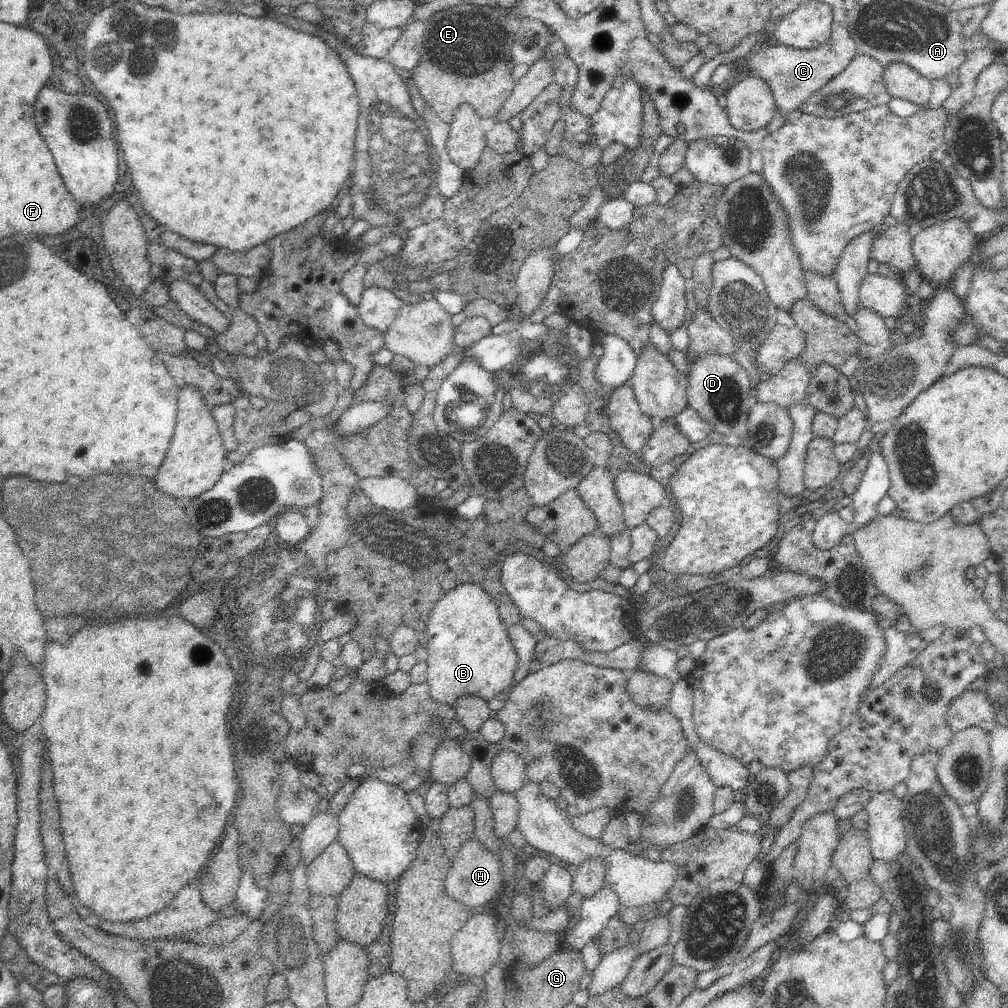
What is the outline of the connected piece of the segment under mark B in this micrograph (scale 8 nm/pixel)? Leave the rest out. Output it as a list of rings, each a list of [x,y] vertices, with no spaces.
[[[464,583],[444,595],[429,612],[422,642],[428,649],[427,684],[430,696],[442,710],[451,713],[456,701],[465,696],[479,696],[490,702],[501,692],[508,691],[519,661],[518,653],[509,639],[507,627],[498,617],[494,599],[483,589],[482,584]]]

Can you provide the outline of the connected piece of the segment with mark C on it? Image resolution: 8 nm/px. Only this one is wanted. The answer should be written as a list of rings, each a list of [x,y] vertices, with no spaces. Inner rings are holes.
[[[835,25],[829,39],[817,49],[797,49],[770,42],[759,51],[752,50],[730,64],[734,69],[732,72],[736,72],[735,69],[742,66],[748,70],[748,76],[764,79],[773,92],[778,117],[781,116],[788,122],[798,116],[799,109],[803,108],[803,104],[810,95],[822,90],[850,64],[857,54],[857,44],[850,38],[847,25]]]

